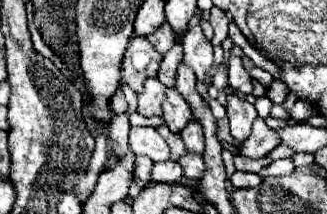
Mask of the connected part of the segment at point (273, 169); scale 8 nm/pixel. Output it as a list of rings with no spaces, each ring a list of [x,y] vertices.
[[[292,158],[280,159],[272,162],[268,167],[263,168],[258,174],[262,178],[277,175],[289,175],[295,171]]]

